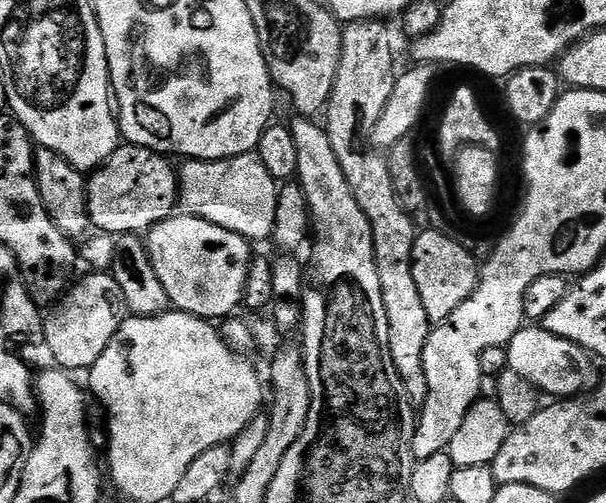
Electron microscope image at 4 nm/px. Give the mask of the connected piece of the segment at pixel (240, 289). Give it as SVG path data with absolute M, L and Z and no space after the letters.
M182 212L153 226L145 235L144 241L148 256L152 260L152 268L156 268L156 276L160 284L164 284L164 292L168 292L170 305L175 311L195 314L197 318L207 320L226 320L235 313L233 310L237 306L243 305L242 297L252 261L252 246L244 236Z

